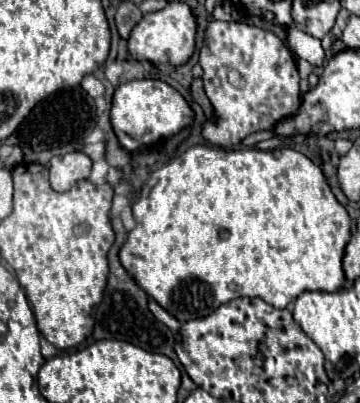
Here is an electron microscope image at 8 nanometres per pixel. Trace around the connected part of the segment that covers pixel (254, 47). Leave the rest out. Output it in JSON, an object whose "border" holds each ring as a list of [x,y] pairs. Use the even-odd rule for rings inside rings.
{"border":[[[213,20],[205,32],[205,44],[203,44],[201,54],[199,54],[199,64],[203,68],[205,94],[211,100],[211,104],[215,108],[215,116],[217,116],[215,124],[207,122],[203,128],[203,138],[209,140],[211,144],[217,144],[223,148],[235,146],[235,144],[243,142],[243,138],[247,138],[253,132],[273,130],[277,122],[281,122],[281,120],[285,120],[297,112],[297,106],[299,106],[299,72],[295,66],[295,58],[285,48],[281,38],[269,30],[249,26],[245,22]],[[231,72],[239,74],[241,80],[231,78]]]}

